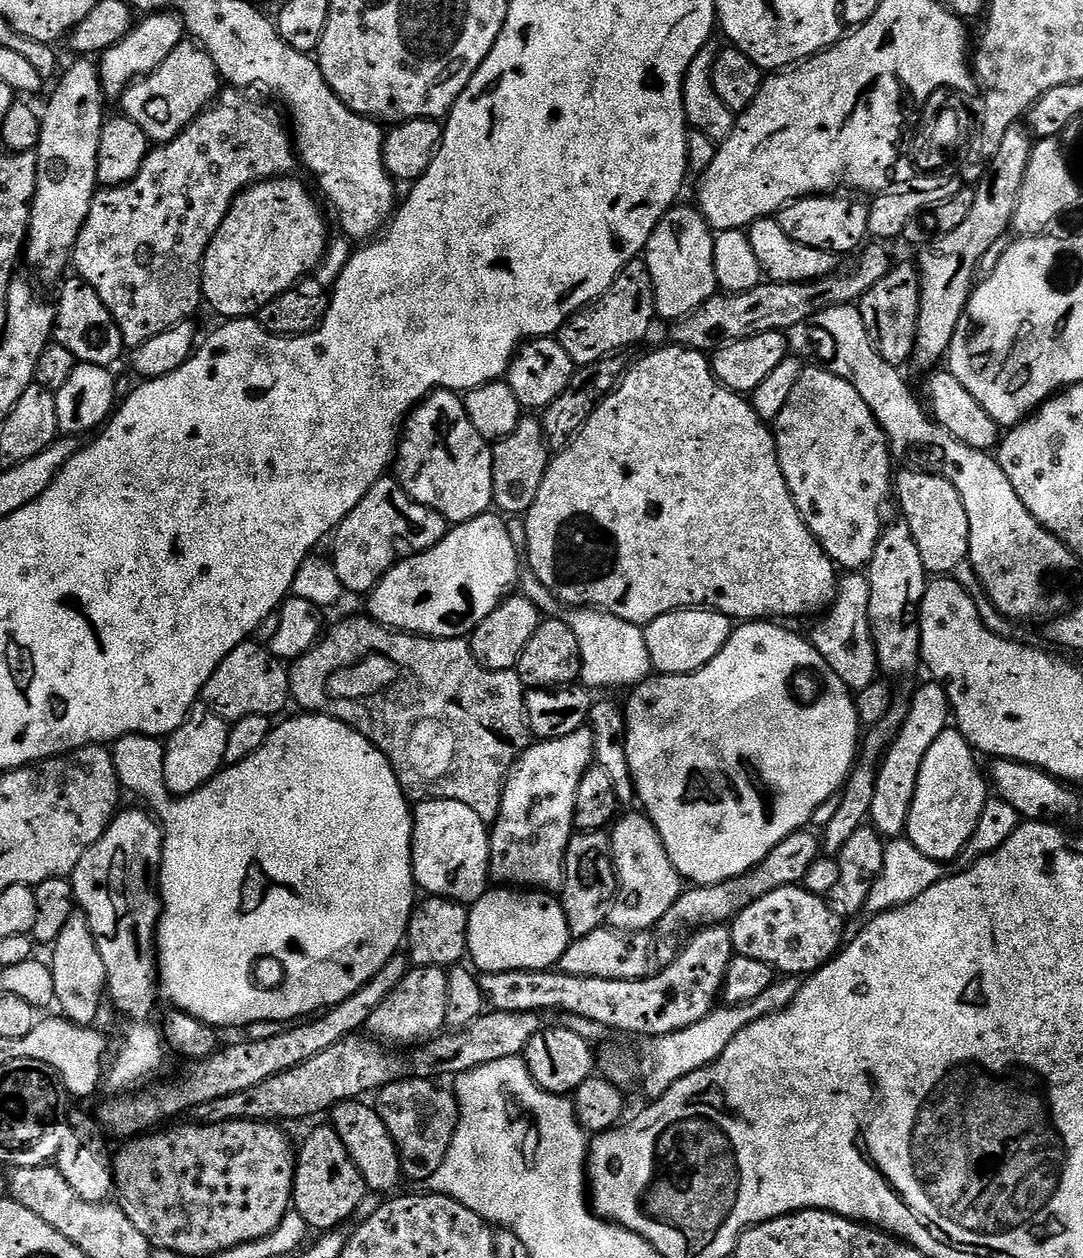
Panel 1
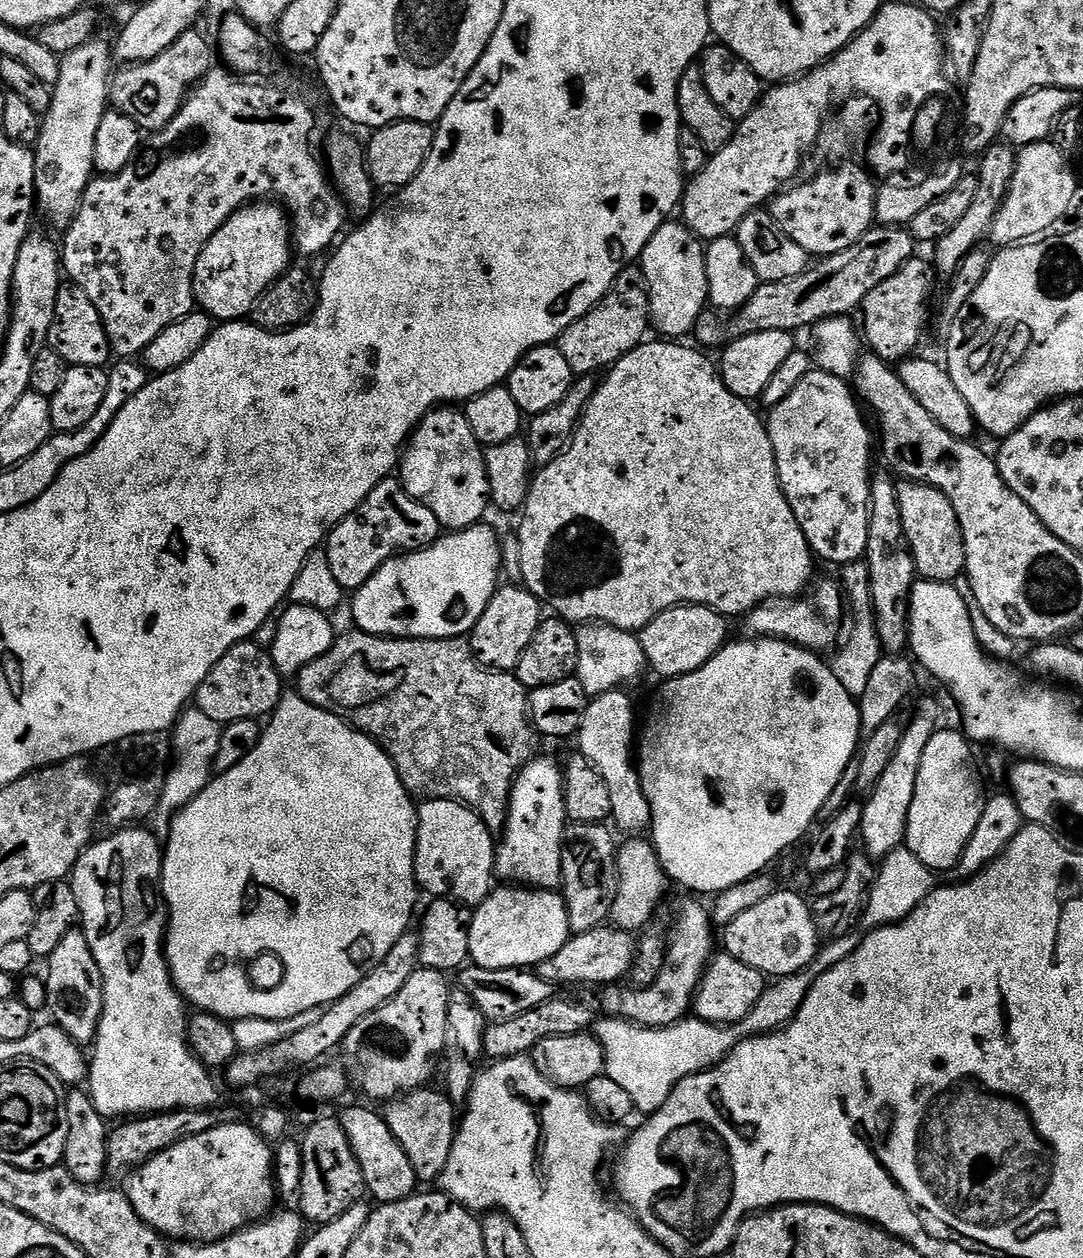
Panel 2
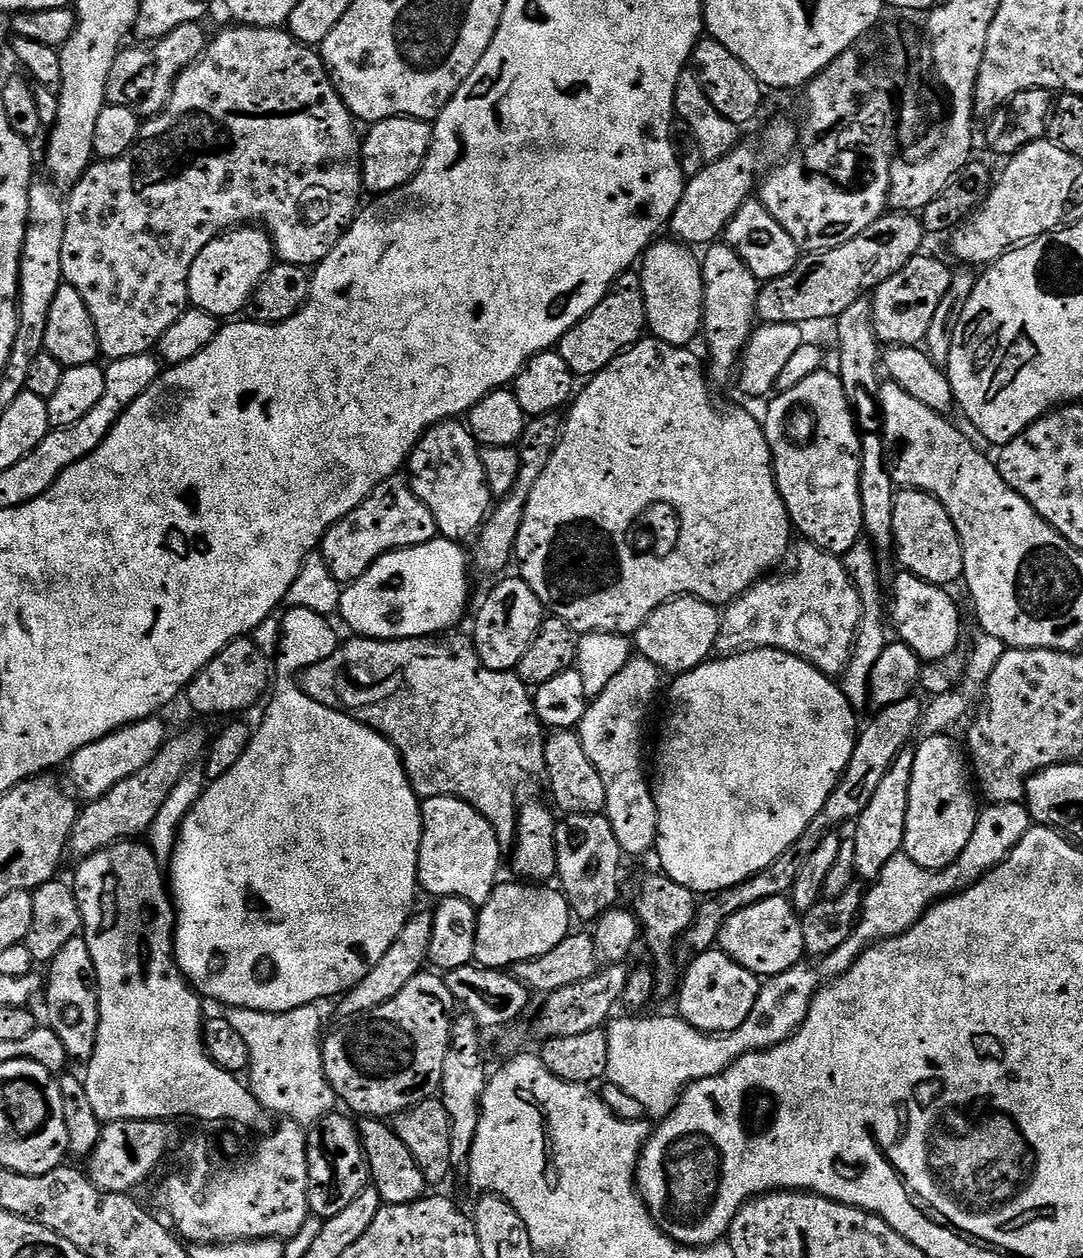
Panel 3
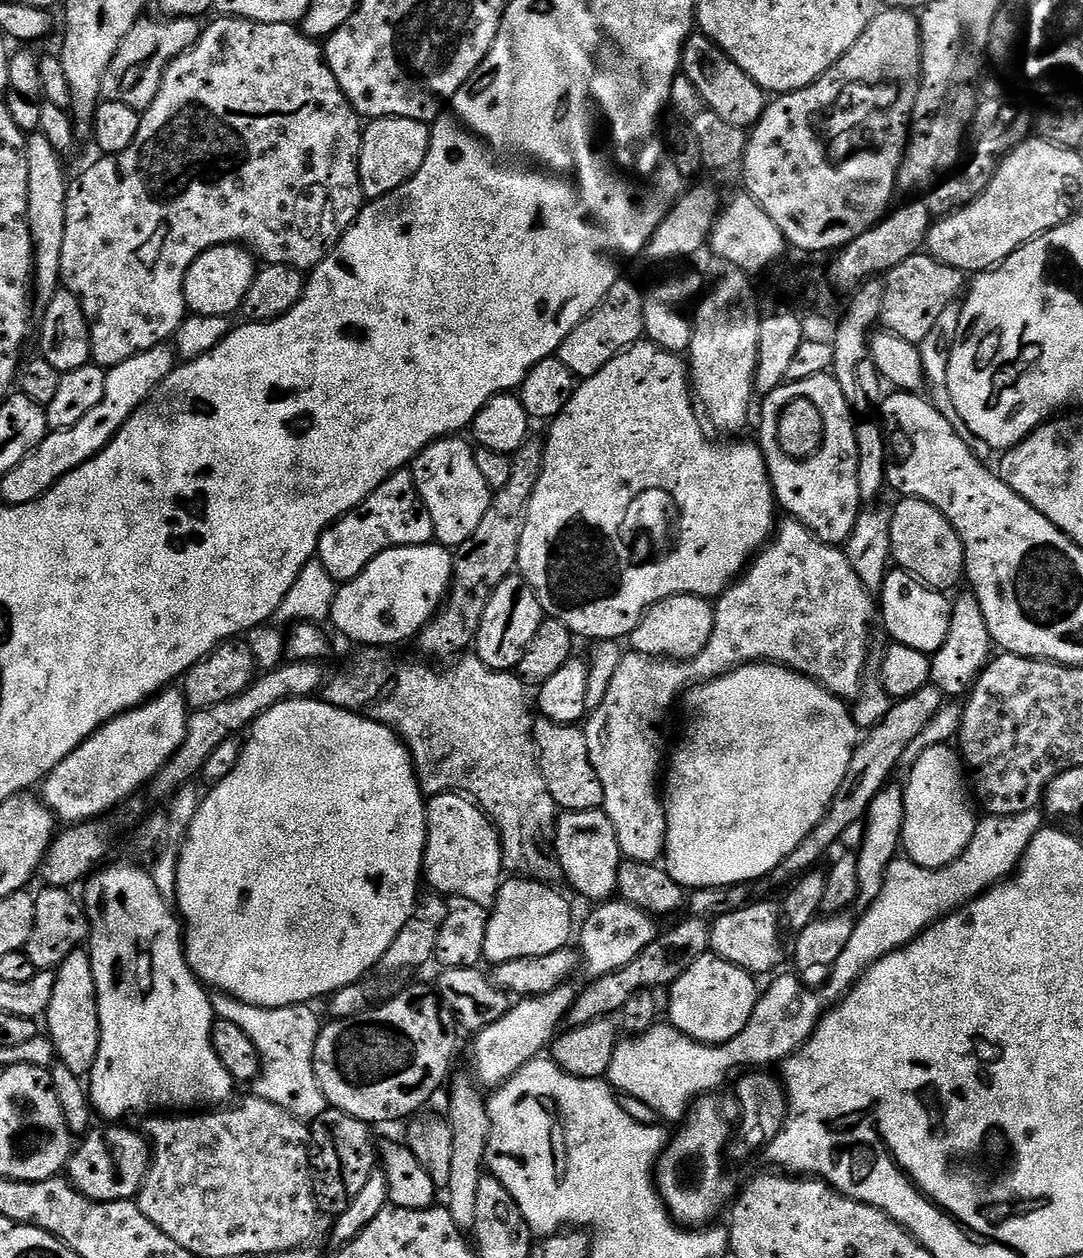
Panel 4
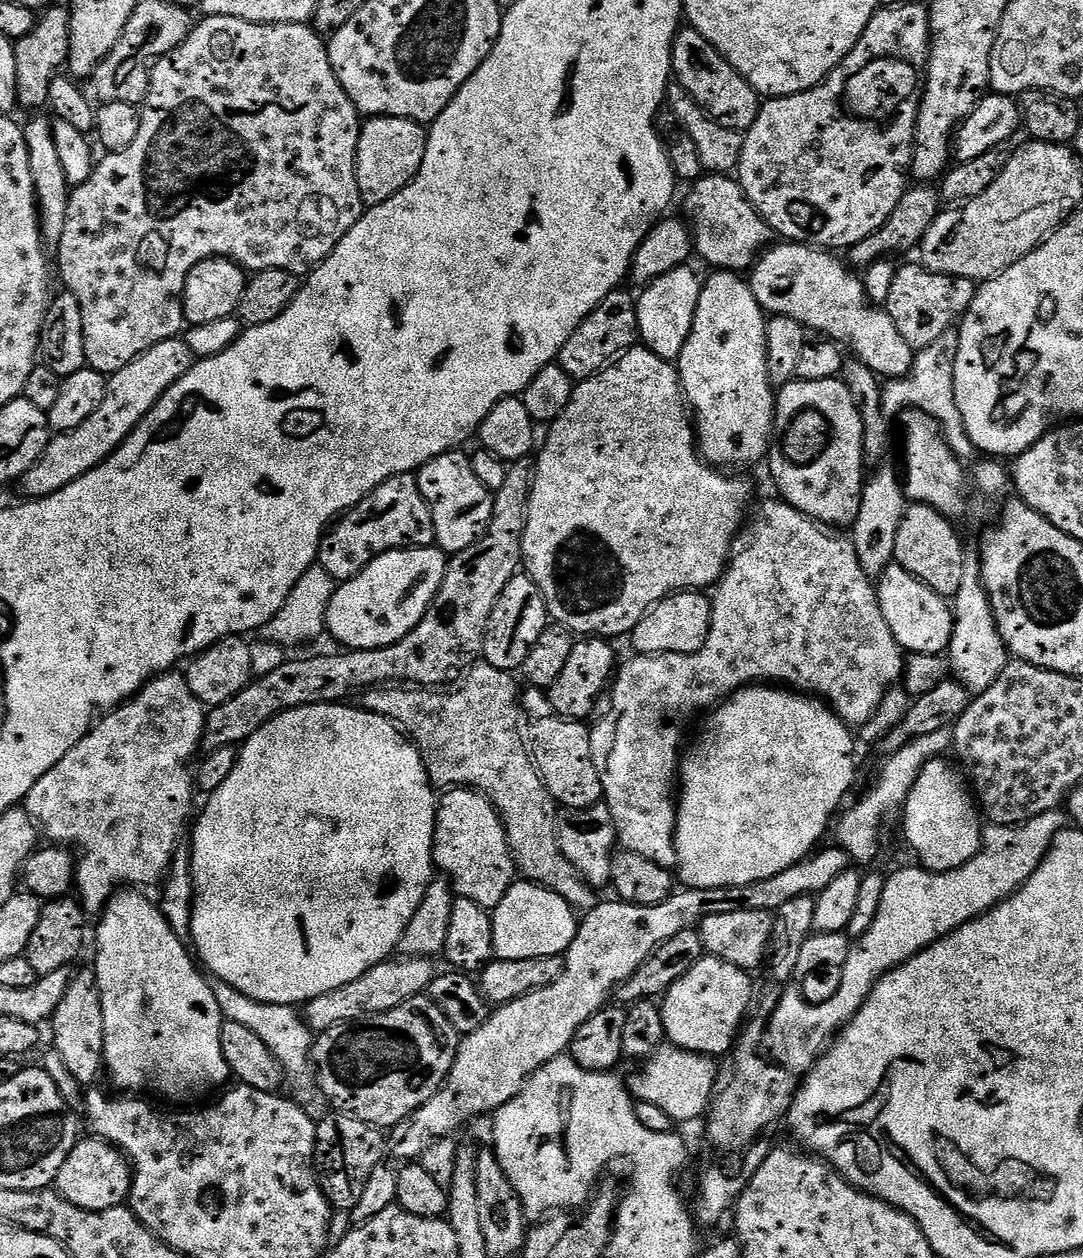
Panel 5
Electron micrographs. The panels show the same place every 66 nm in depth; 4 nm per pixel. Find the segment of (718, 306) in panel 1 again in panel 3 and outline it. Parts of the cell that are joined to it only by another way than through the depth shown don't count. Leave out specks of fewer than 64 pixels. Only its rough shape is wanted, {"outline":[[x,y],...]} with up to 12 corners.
{"outline":[[919,215],[846,246],[767,281],[759,323],[835,321],[921,255]]}

